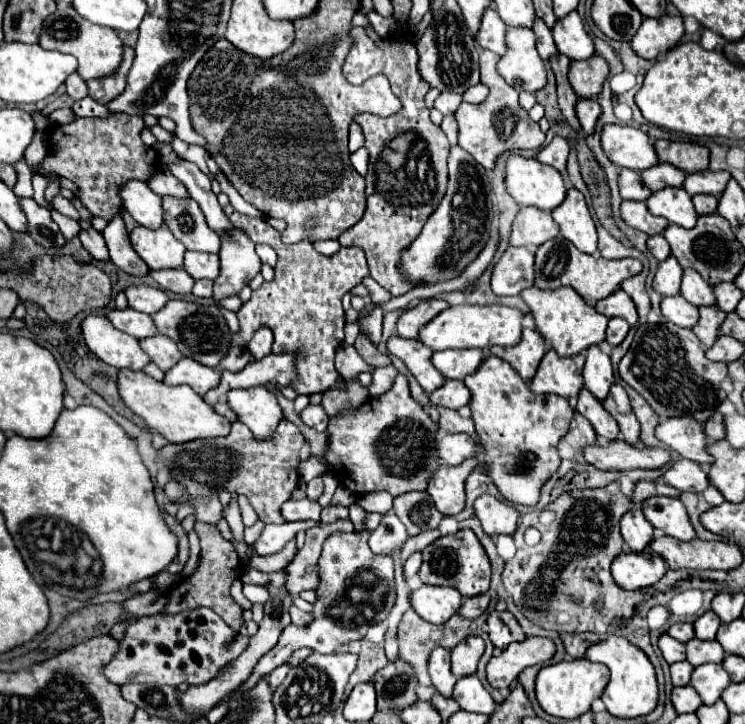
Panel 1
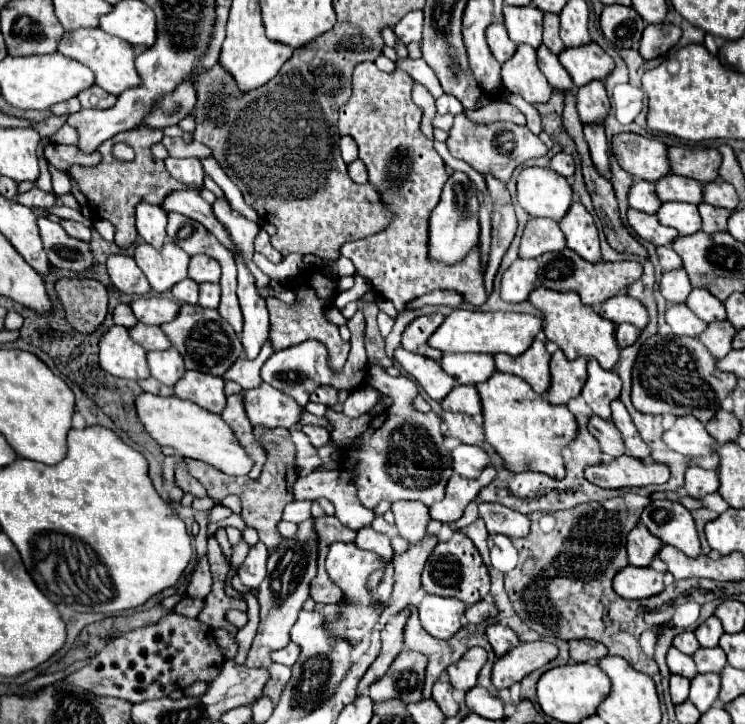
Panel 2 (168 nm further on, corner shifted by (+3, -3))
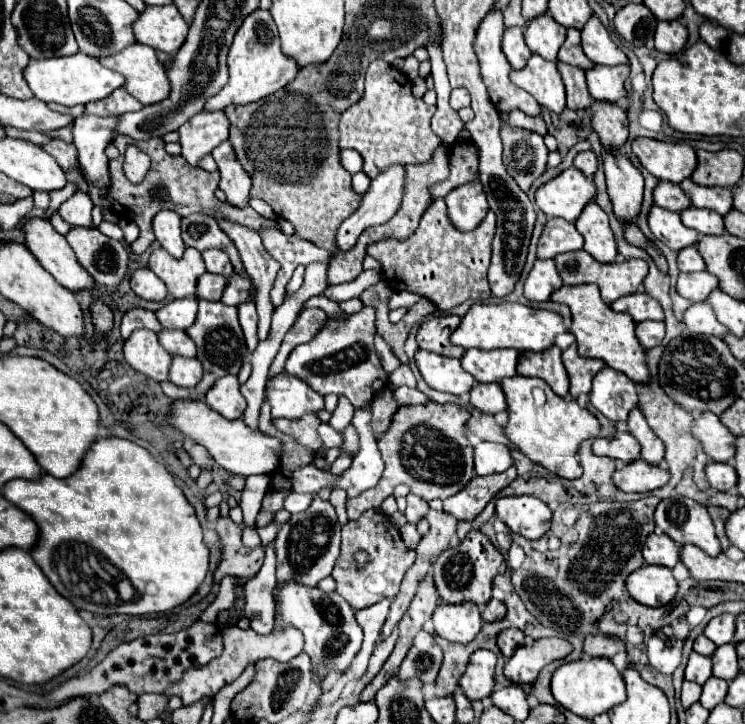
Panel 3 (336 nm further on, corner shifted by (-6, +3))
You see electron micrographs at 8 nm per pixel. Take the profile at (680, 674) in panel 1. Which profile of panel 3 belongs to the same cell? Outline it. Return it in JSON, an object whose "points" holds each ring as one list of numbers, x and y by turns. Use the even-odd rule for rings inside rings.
{"points":[[685,680,683,682,683,692,681,692,681,704,683,704,683,708,689,708,691,704,695,704,699,700,699,696,701,696,701,686,695,684,695,682]]}

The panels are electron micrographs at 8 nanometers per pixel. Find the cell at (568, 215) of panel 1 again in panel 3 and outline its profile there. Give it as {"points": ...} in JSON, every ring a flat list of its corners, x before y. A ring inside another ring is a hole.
{"points":[[593,200,583,208,575,226,579,234,585,238,583,250,587,250,599,262,615,260,617,248,615,248,613,232,609,228,609,218]]}

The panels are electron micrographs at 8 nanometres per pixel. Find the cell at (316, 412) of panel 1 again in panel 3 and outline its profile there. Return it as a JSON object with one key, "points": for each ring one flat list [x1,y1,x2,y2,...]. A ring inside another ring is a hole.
{"points":[[329,424,319,426,319,436,321,436,325,448,333,448,333,446,339,448,343,444,343,436,337,430,333,430]]}

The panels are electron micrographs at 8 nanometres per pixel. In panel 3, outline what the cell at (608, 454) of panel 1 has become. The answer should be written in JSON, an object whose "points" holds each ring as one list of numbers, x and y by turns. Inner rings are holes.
{"points":[[637,458,613,472,613,484,623,492,651,492,669,482,669,470]]}

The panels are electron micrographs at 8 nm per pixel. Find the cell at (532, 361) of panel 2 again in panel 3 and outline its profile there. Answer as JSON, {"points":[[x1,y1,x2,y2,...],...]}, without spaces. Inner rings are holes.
{"points":[[553,346,545,352,521,352,517,374,521,376,537,376,545,380,555,394,567,396,569,394,569,378,567,370,561,362,561,348]]}

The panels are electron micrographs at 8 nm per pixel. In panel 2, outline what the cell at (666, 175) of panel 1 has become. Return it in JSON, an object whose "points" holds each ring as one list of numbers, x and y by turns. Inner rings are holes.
{"points":[[676,174,660,178,660,182,656,182,656,194,662,202,690,202,696,206,702,204,702,184]]}

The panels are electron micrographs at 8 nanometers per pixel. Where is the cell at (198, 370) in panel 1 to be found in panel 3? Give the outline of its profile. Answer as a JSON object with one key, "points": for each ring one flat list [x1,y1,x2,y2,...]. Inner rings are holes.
{"points":[[223,376,205,394,205,404,225,418,241,418,245,412,245,398,239,392,237,376]]}

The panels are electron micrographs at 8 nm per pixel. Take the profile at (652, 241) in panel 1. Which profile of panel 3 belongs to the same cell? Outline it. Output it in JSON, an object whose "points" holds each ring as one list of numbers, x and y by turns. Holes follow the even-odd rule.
{"points":[[689,246,677,252,677,266,681,272,697,272,697,270,705,270,705,262,701,258,701,254]]}

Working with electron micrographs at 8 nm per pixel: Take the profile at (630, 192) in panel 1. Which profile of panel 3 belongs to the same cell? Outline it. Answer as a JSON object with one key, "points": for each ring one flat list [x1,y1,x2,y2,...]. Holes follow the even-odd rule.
{"points":[[659,180,659,184,653,190,653,202,661,208,681,212,681,208,689,208,689,198,685,198,685,192,681,192,679,184]]}

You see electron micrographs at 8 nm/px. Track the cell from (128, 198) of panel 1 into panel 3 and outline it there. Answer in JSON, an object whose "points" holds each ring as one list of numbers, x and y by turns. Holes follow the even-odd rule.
{"points":[[161,210,153,216,153,232,157,242,175,258,181,258,185,250,179,226,181,226,181,216,173,210]]}

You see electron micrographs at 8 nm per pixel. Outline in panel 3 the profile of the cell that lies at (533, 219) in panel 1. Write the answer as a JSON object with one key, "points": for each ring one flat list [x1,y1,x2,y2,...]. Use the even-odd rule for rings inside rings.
{"points":[[549,218,543,226,539,244,537,244,537,258,555,258,561,252,579,250,583,246,583,236,577,232,573,222,561,218]]}

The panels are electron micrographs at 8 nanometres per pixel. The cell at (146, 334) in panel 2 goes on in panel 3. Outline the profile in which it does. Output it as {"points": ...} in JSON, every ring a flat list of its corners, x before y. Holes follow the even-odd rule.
{"points":[[163,328,157,336,159,336,159,344,165,346,167,352,181,354,181,356,195,356,195,344,183,330]]}

